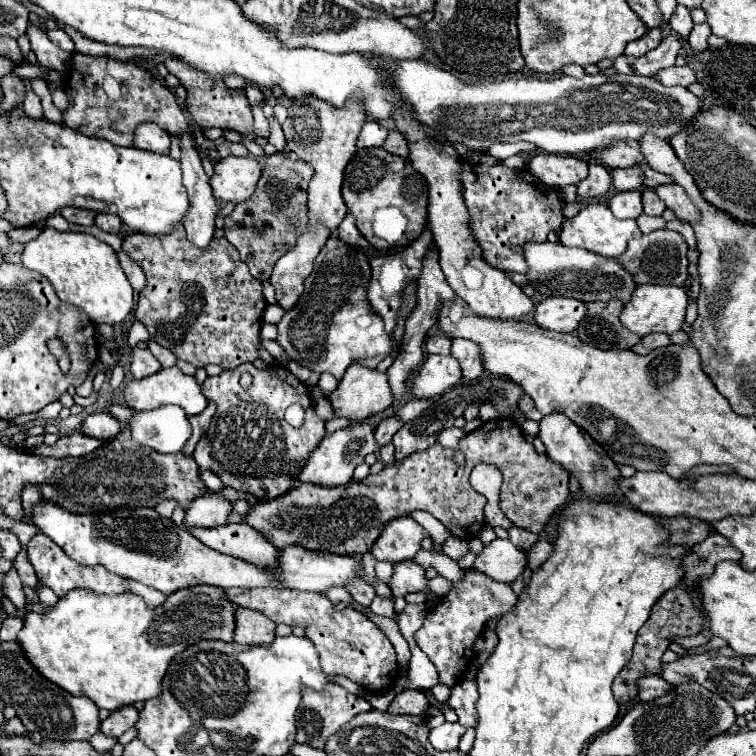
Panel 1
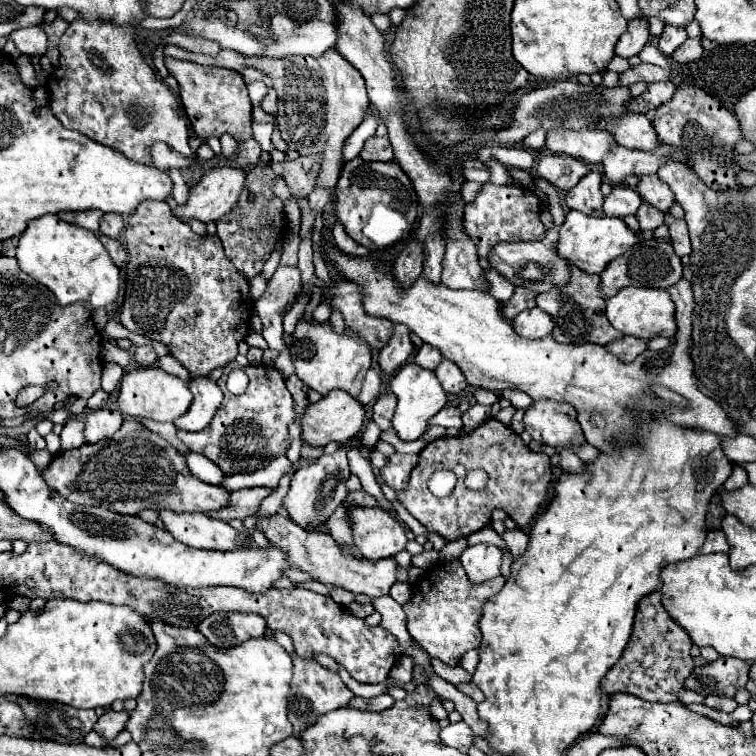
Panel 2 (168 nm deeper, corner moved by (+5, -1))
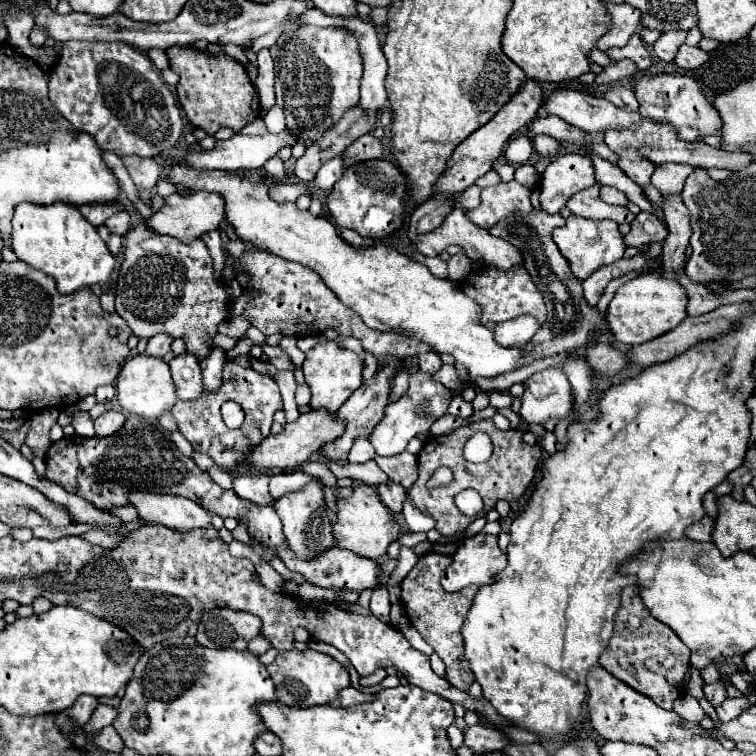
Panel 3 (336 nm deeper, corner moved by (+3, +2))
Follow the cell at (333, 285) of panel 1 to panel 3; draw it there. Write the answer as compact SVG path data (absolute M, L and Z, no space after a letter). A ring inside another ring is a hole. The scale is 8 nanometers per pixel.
M327 342L319 344L313 350L305 352L305 362L303 362L303 374L305 382L311 388L311 400L309 408L323 408L327 412L337 412L341 404L361 386L361 360L357 358L355 352L347 348L339 348L337 342Z

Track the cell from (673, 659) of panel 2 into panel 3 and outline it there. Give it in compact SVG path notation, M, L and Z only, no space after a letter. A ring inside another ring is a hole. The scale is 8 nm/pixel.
M625 586L621 590L621 606L615 614L615 630L607 648L599 656L599 664L617 680L625 682L639 694L649 696L665 710L671 710L673 700L681 696L685 674L691 668L689 648L681 644L671 628L665 628L665 624L653 620L653 616L645 612L645 606L637 596L637 586Z

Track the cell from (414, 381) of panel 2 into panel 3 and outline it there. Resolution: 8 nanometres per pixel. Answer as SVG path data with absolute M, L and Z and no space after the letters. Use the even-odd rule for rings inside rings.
M417 372L415 376L411 376L405 398L399 398L397 402L387 404L383 420L377 424L377 428L373 430L373 434L369 438L373 448L375 448L375 452L379 456L395 456L395 454L403 452L407 442L413 436L427 432L431 428L431 424L435 420L439 420L447 412L451 398L453 398L451 392L443 384L437 384L429 374Z

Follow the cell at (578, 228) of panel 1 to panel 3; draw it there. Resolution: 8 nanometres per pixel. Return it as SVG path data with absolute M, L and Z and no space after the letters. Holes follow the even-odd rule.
M571 214L565 220L565 226L555 228L551 232L559 252L567 258L571 272L575 274L577 280L585 280L587 276L591 276L595 270L599 270L601 266L613 264L615 260L623 258L625 252L625 244L623 244L623 236L617 230L617 224L613 224L611 220L585 220L581 216Z

